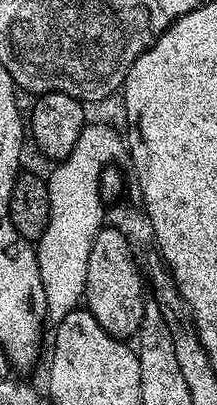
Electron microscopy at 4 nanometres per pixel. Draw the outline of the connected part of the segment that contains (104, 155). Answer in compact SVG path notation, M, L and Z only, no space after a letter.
M93 122L86 123L84 130L79 134L79 142L75 142L75 150L71 150L71 154L67 154L67 158L63 161L63 166L57 166L53 173L48 173L47 183L49 186L49 217L47 218L47 230L43 230L41 239L36 241L35 247L37 250L37 261L39 262L39 278L43 278L43 294L45 295L45 318L46 321L56 324L67 318L67 314L71 314L84 301L85 287L87 286L87 262L91 258L91 246L95 242L98 232L101 231L103 225L106 223L105 212L102 207L103 201L101 198L101 175L105 168L110 167L120 156L124 157L127 152L127 144L121 136L109 124L93 124Z

